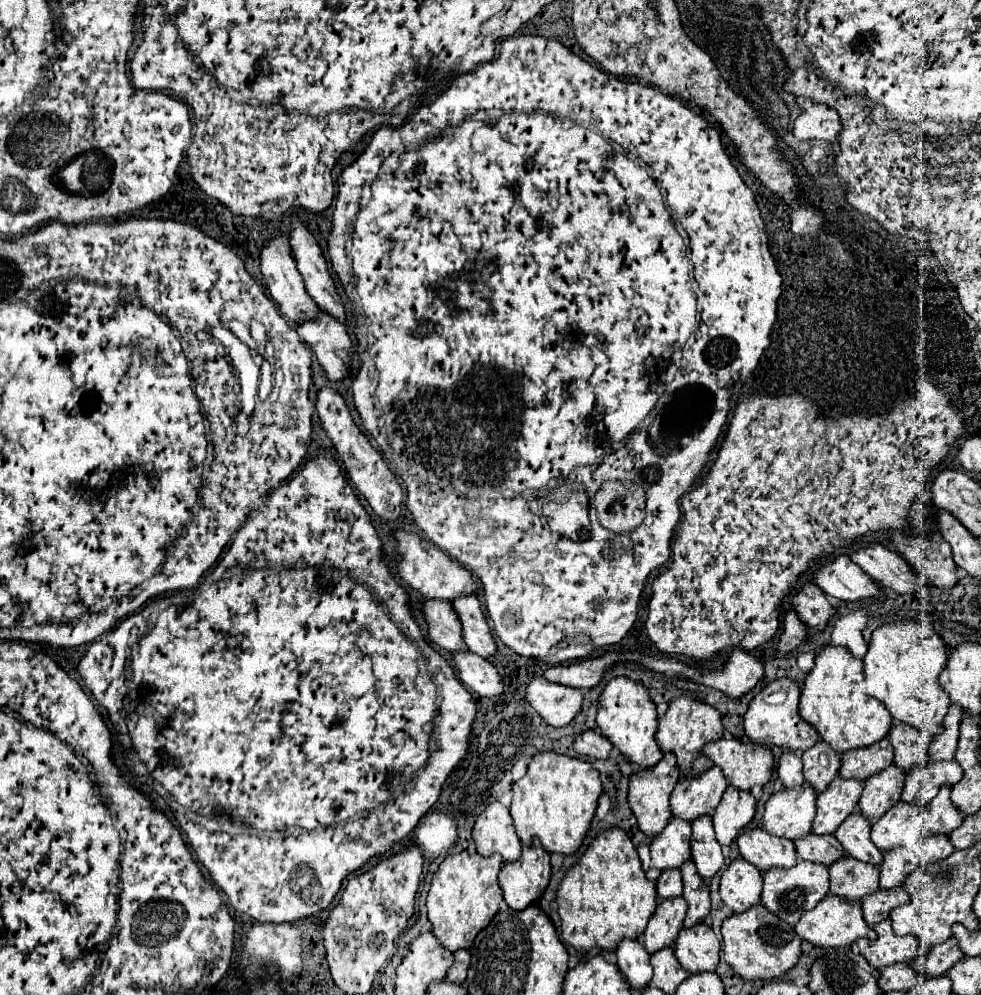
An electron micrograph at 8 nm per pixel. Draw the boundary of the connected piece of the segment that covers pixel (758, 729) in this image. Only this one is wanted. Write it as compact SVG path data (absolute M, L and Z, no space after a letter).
M776 679L772 683L766 683L760 693L750 701L748 713L744 717L744 729L750 741L762 743L762 745L778 745L788 747L792 751L806 751L808 747L816 745L820 741L820 735L808 721L804 721L798 713L798 697L800 697L800 685L794 679Z

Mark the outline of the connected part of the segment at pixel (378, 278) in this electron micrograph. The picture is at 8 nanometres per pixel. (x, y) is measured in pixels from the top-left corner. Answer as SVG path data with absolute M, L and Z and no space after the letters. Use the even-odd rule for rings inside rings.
M538 35L504 39L500 43L498 59L460 75L446 93L442 93L432 105L422 107L408 123L400 127L380 127L372 135L368 147L360 153L358 161L350 163L340 173L328 253L346 295L354 308L362 311L366 325L368 349L360 351L360 369L352 383L356 411L367 429L377 429L380 423L382 435L374 435L374 439L382 457L394 465L396 473L400 473L406 483L406 507L418 529L428 541L446 551L482 583L486 611L500 641L518 655L536 659L544 665L582 659L594 649L622 641L636 621L640 593L648 575L654 569L664 567L670 559L670 539L682 515L680 499L692 491L704 465L710 461L732 409L730 399L740 393L740 387L756 371L764 351L770 347L770 333L776 323L778 299L782 295L782 281L768 247L768 235L764 231L764 221L754 201L754 193L742 181L724 151L720 133L678 99L642 83L622 81L600 67L586 63L556 39L544 39ZM452 119L466 121L452 125ZM366 186L372 189L372 199L364 209L360 209L364 202L362 198L366 198ZM668 354L681 366L672 383L666 385L666 393L658 399L654 387L662 385L658 373L662 363L666 363L664 355ZM604 481L640 481L640 485L644 485L646 517L642 525L628 533L612 533L600 527L600 521L590 521L588 501L600 493L600 485L604 485Z

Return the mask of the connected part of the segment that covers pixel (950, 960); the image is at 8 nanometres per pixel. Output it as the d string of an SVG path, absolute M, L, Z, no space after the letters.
M948 937L944 943L930 947L926 955L916 957L912 961L912 967L924 977L938 977L938 975L944 975L962 957L964 953L960 953L956 939Z

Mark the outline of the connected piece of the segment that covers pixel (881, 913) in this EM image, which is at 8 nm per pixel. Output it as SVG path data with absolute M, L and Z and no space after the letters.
M904 887L876 889L874 893L864 895L860 901L862 901L862 909L864 909L864 919L868 921L868 925L874 925L874 923L888 919L890 911L896 905L904 905L908 901L908 893L904 891Z

